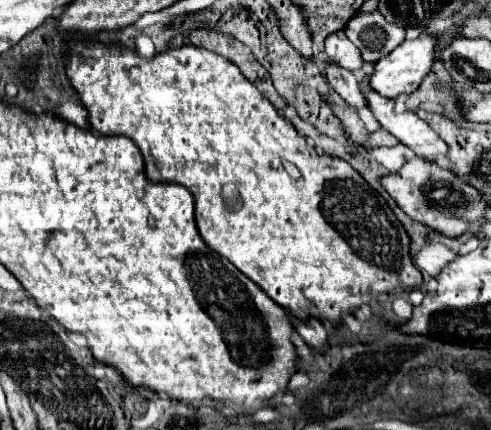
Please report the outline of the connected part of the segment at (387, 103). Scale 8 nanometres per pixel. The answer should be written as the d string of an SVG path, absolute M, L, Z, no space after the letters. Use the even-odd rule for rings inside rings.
M364 76L360 86L366 88L366 92L364 92L366 104L372 110L374 118L382 124L382 128L386 128L404 146L412 148L416 152L416 156L420 156L428 162L436 162L438 158L448 154L446 142L440 140L440 136L436 132L432 132L432 128L426 120L420 120L414 112L396 114L394 112L394 100L376 94L368 86L368 80L370 80L370 76Z

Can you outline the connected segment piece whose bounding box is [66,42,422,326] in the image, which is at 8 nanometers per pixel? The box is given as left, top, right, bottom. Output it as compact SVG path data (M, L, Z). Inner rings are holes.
M74 42L70 44L70 48L72 48L72 58L66 62L66 72L72 86L78 90L80 100L90 112L90 128L100 136L130 138L144 156L144 170L150 182L168 182L168 184L180 184L188 188L196 202L196 224L204 242L214 252L228 258L248 278L252 278L276 304L280 304L282 308L288 308L294 318L302 322L310 318L318 318L318 320L328 320L332 326L338 326L342 322L342 314L354 314L362 304L370 304L378 300L378 296L388 294L400 286L408 288L408 286L422 284L422 274L414 266L410 256L410 236L404 230L402 222L396 218L396 214L390 210L386 200L378 198L362 180L362 176L346 160L318 154L316 148L310 146L296 132L296 128L278 114L278 110L256 90L252 82L248 82L242 76L238 66L234 66L230 60L214 52L208 52L204 48L200 50L196 46L182 46L178 50L168 50L164 54L156 54L152 60L144 60L136 52L118 48L118 46Z

